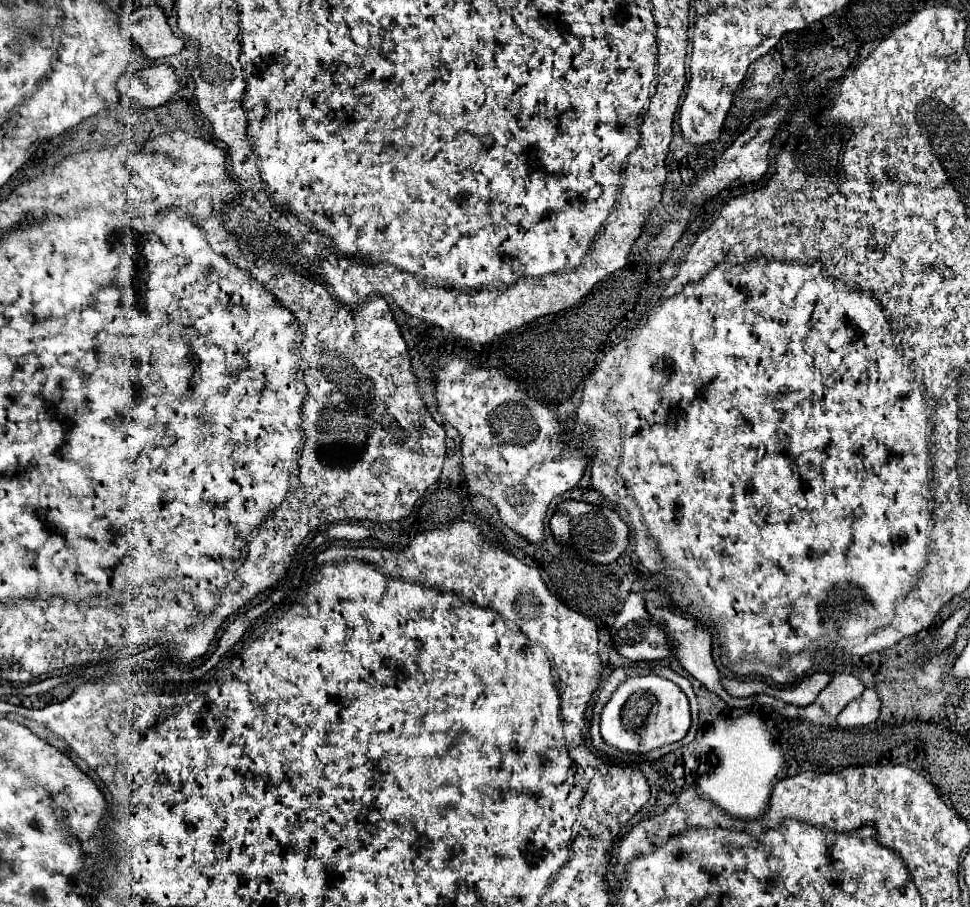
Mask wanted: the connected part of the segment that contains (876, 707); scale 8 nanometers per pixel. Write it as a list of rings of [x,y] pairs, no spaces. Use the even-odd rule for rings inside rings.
[[[866,688],[866,692],[850,702],[848,706],[838,715],[836,720],[839,727],[858,728],[872,724],[880,714],[880,698],[872,688]]]

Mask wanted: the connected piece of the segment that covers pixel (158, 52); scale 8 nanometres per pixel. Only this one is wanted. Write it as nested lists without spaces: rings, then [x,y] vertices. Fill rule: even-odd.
[[[146,6],[132,12],[134,22],[134,42],[140,46],[142,54],[150,60],[160,60],[178,54],[184,48],[184,40],[174,36],[162,8]],[[146,16],[146,24],[142,22]]]

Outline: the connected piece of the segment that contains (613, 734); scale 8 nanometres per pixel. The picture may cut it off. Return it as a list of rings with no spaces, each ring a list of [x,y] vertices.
[[[658,674],[626,678],[614,690],[600,714],[600,734],[612,748],[632,754],[646,754],[666,744],[680,742],[690,730],[690,706],[686,694]]]

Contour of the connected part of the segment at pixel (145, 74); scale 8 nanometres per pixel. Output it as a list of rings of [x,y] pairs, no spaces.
[[[160,64],[146,70],[138,70],[134,74],[124,72],[116,80],[116,88],[122,96],[128,96],[140,106],[156,108],[172,98],[172,94],[178,90],[178,82],[174,68]]]

